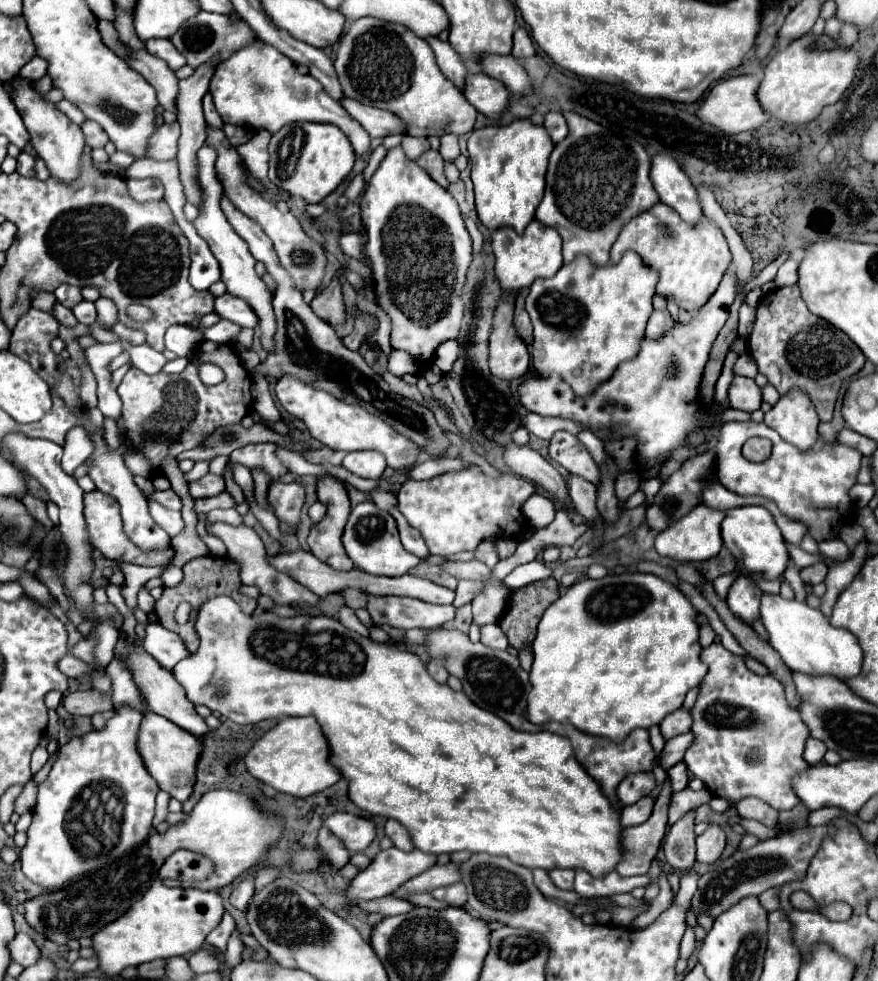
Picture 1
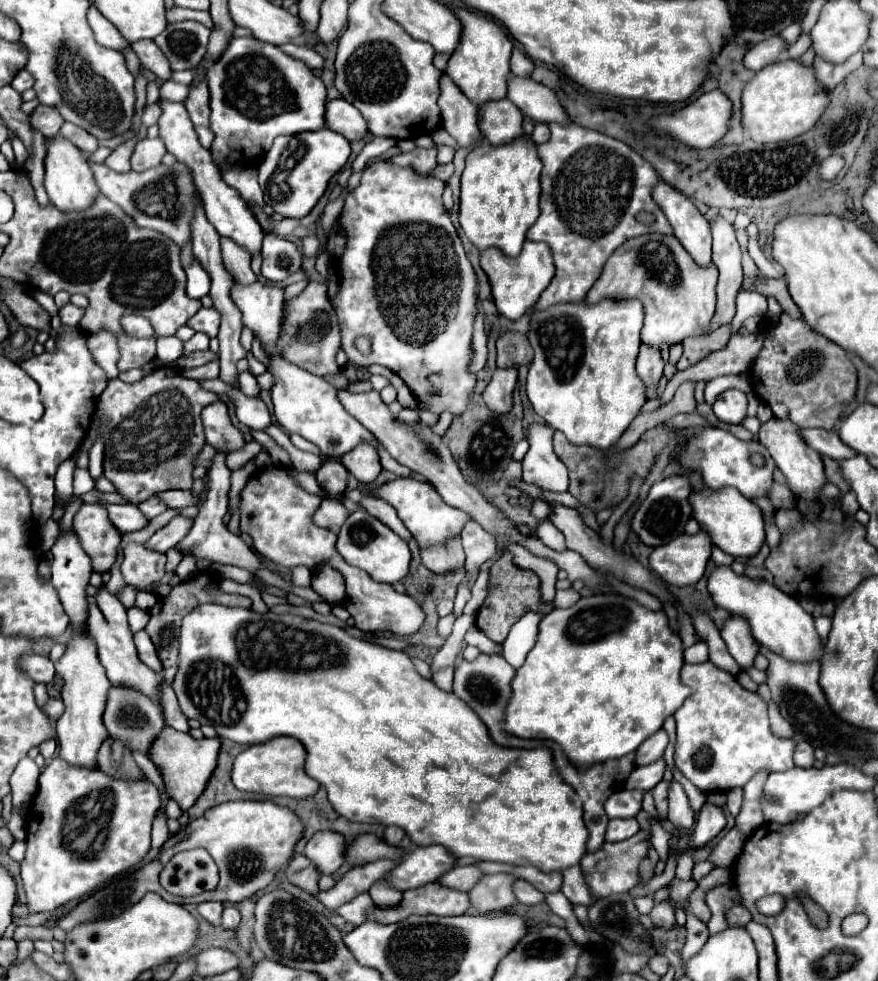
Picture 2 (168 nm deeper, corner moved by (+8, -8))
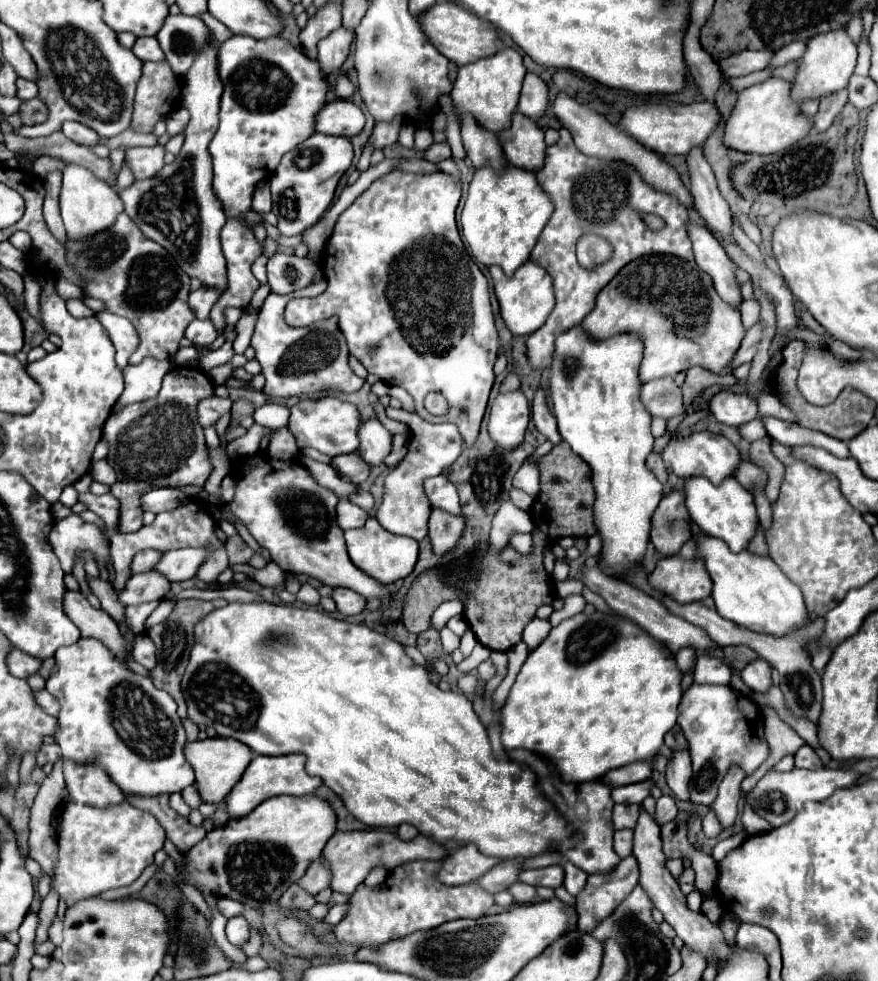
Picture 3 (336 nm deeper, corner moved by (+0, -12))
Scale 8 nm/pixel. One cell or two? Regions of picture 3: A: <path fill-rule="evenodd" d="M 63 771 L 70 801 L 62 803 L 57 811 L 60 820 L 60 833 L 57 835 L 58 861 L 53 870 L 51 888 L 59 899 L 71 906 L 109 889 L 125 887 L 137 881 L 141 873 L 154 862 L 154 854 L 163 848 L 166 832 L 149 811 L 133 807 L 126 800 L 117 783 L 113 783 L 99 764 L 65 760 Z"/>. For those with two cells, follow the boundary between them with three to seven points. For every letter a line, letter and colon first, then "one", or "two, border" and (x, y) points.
A: two, border (70, 800), (94, 807), (105, 807), (110, 803), (119, 803), (125, 800)

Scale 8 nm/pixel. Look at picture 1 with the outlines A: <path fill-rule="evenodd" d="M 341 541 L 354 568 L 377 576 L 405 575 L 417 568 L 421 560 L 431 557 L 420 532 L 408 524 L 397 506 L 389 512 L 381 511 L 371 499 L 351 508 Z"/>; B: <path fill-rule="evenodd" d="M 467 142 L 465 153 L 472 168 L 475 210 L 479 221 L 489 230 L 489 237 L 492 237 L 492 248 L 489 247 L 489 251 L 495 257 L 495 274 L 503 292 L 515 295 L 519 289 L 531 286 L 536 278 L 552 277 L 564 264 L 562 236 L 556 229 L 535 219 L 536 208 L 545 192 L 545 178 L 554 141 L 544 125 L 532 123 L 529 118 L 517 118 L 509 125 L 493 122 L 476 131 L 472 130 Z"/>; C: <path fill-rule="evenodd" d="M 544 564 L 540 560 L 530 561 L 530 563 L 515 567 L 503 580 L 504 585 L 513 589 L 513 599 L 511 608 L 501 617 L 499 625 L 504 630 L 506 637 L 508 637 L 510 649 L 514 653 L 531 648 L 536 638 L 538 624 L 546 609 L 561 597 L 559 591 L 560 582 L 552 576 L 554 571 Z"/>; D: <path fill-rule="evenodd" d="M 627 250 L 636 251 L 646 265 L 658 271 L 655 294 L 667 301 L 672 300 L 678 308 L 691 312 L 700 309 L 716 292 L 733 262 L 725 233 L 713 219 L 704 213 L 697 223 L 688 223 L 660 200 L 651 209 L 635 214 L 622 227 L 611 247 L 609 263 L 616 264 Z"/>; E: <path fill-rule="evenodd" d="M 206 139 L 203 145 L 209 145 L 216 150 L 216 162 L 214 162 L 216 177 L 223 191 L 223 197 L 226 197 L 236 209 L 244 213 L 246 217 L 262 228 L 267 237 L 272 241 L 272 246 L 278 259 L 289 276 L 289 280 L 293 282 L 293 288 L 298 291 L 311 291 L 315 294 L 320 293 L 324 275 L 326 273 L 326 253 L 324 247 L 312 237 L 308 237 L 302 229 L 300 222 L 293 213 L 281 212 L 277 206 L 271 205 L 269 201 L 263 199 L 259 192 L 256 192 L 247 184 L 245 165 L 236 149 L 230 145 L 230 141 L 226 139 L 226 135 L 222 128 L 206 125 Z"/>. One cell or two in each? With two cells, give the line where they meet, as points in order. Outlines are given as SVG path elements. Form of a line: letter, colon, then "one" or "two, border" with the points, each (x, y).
A: two, border (389, 511), (389, 515), (396, 523), (401, 544), (420, 560)
B: two, border (534, 218), (527, 223), (520, 233), (511, 226), (495, 228), (489, 233)
C: two, border (552, 577), (534, 580), (513, 590)
D: one
E: one

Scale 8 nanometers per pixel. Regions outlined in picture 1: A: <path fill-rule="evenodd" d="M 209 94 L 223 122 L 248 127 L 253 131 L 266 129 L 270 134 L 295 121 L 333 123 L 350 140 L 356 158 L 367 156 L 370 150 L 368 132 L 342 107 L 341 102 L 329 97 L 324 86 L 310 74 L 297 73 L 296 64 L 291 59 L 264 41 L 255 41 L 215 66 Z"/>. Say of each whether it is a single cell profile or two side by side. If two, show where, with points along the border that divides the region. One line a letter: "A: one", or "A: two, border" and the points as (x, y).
A: one

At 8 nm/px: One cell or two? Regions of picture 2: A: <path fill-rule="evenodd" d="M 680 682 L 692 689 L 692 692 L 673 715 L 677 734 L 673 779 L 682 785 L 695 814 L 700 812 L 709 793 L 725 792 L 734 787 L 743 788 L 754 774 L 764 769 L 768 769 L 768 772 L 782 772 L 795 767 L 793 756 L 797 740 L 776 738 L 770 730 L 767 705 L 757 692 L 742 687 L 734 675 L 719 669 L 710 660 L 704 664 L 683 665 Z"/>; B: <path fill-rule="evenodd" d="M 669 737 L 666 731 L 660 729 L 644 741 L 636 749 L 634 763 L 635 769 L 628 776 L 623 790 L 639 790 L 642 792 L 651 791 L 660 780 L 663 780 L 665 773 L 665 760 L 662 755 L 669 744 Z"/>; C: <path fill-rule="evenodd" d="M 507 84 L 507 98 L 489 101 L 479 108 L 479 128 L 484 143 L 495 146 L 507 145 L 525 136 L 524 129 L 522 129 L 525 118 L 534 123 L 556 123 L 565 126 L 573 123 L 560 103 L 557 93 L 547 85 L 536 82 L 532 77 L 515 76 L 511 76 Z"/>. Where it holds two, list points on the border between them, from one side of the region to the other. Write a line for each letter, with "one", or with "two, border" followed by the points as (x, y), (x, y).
A: two, border (676, 768), (691, 782), (706, 794)
B: two, border (662, 758), (660, 757), (649, 764), (635, 767)
C: two, border (507, 99), (511, 100), (521, 110), (524, 118)

